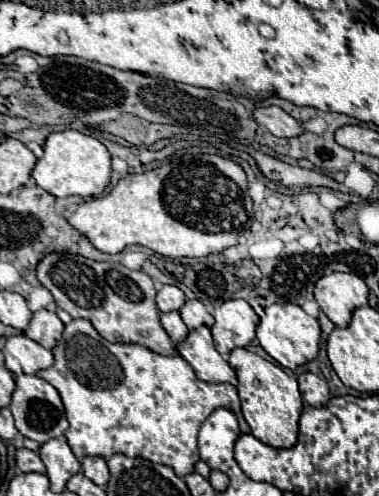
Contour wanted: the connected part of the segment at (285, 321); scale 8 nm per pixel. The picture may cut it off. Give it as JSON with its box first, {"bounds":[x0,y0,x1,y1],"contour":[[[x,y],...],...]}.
{"bounds":[257,304,321,370],"contour":[[[273,304],[265,308],[265,316],[261,318],[257,326],[257,340],[261,348],[283,368],[295,370],[297,366],[303,366],[311,362],[317,352],[319,352],[319,340],[321,340],[321,330],[319,324],[313,316],[309,316],[301,306],[297,304]]]}

